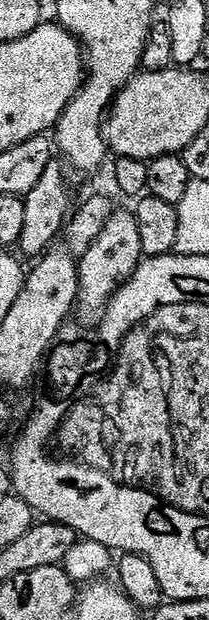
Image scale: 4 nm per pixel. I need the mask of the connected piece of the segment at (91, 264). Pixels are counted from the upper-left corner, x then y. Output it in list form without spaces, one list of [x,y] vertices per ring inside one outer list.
[[[116,208],[111,214],[109,223],[105,223],[105,231],[97,235],[97,240],[83,257],[78,258],[79,266],[79,299],[78,312],[102,314],[111,296],[126,283],[135,273],[140,261],[144,260],[141,251],[141,234],[137,232],[137,219],[130,208]]]

